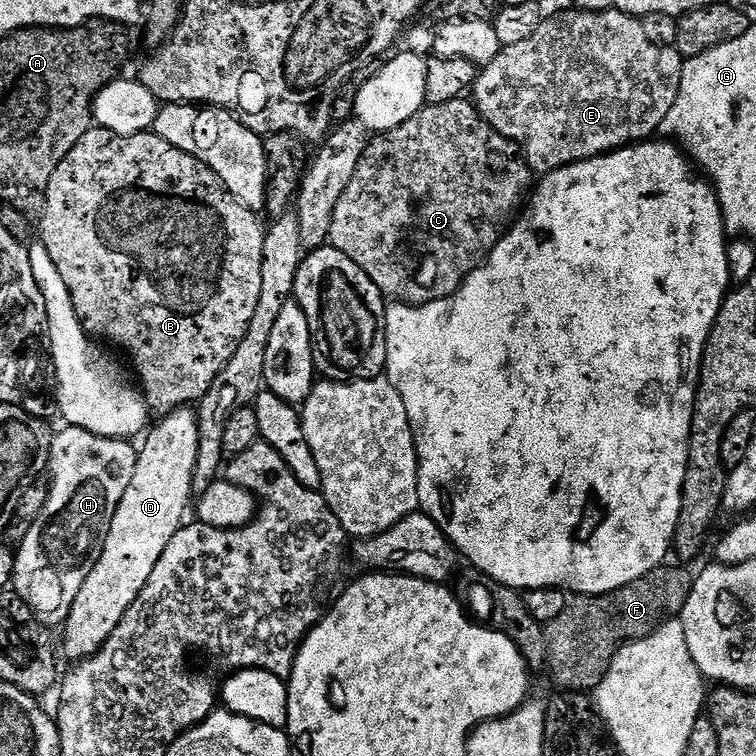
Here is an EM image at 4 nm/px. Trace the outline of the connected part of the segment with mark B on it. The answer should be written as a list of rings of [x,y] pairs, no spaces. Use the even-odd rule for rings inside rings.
[[[99,126],[89,128],[88,132],[58,162],[58,170],[50,178],[50,186],[44,195],[44,210],[39,217],[39,239],[50,250],[50,258],[54,258],[54,266],[58,266],[58,274],[62,274],[62,282],[66,282],[66,290],[70,290],[70,298],[74,302],[74,310],[78,314],[80,324],[88,331],[88,335],[97,341],[109,340],[117,344],[122,351],[128,352],[132,364],[136,367],[135,379],[144,394],[153,413],[167,414],[177,408],[195,405],[210,390],[214,378],[234,358],[234,350],[246,338],[246,330],[250,330],[250,318],[254,318],[254,310],[258,307],[258,297],[262,294],[262,246],[264,245],[265,225],[253,209],[237,202],[217,176],[203,162],[197,160],[191,152],[183,152],[170,142],[158,138],[149,130],[133,136],[113,136],[110,130]]]

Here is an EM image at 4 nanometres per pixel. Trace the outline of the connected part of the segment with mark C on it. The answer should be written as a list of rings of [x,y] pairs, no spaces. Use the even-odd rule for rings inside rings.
[[[461,98],[445,104],[428,104],[396,129],[381,132],[369,139],[368,148],[358,162],[358,170],[354,170],[354,178],[350,178],[350,186],[346,186],[342,198],[338,198],[338,206],[334,206],[334,222],[330,222],[328,238],[331,247],[342,250],[342,254],[346,254],[353,260],[371,278],[374,286],[378,286],[378,290],[383,292],[385,297],[413,306],[445,300],[447,296],[454,295],[464,283],[465,278],[487,260],[494,246],[498,246],[500,239],[516,223],[525,207],[526,197],[533,184],[534,173],[524,160],[521,149],[510,138],[498,134],[498,130],[491,128],[480,117],[480,111],[476,109],[471,99]]]

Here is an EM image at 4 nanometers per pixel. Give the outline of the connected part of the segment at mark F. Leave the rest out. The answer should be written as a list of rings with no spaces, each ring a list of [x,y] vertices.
[[[661,566],[653,572],[648,572],[642,578],[622,586],[618,590],[610,590],[606,594],[597,596],[573,595],[568,601],[566,610],[558,614],[550,623],[544,625],[544,637],[546,638],[546,650],[548,659],[546,661],[547,671],[552,671],[552,680],[557,684],[557,689],[564,692],[591,693],[606,678],[606,674],[612,665],[612,659],[618,654],[618,650],[625,644],[634,640],[641,640],[654,630],[673,618],[679,617],[686,606],[686,598],[690,598],[690,590],[694,579],[693,573],[688,573],[687,567],[668,568]]]

